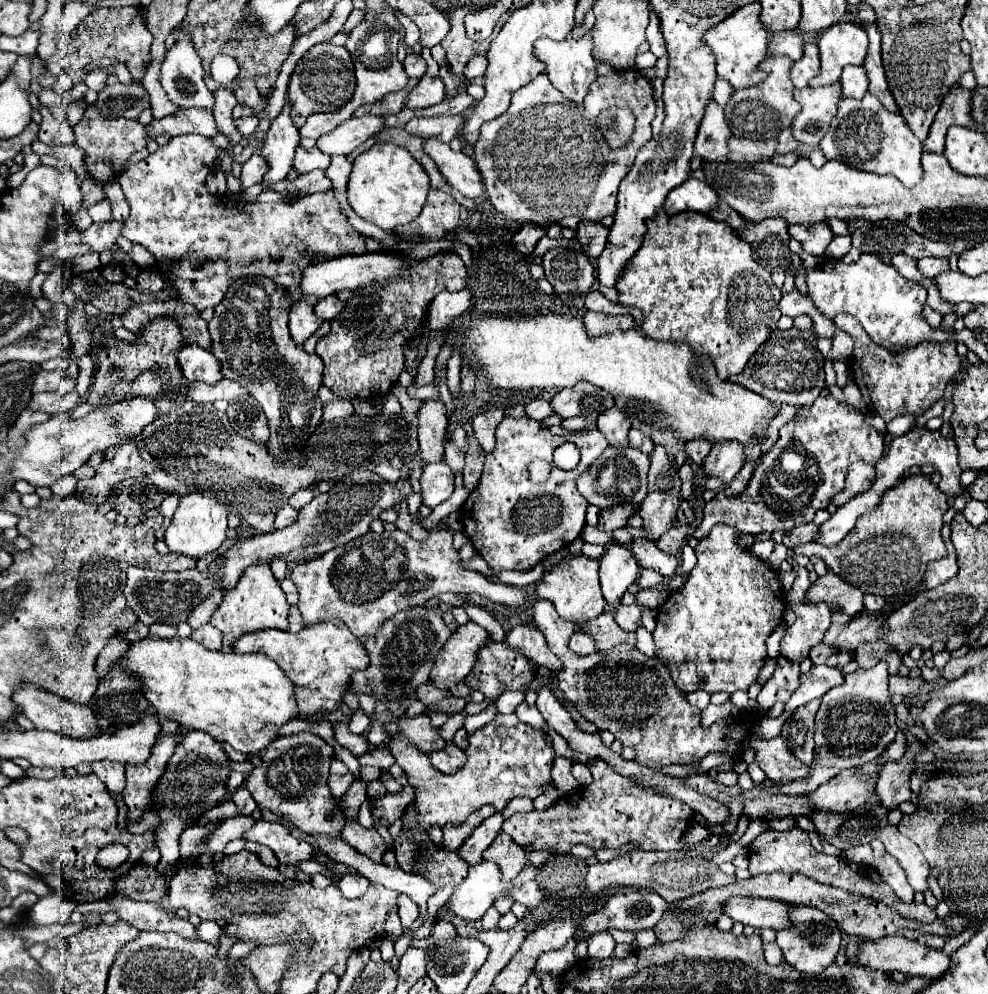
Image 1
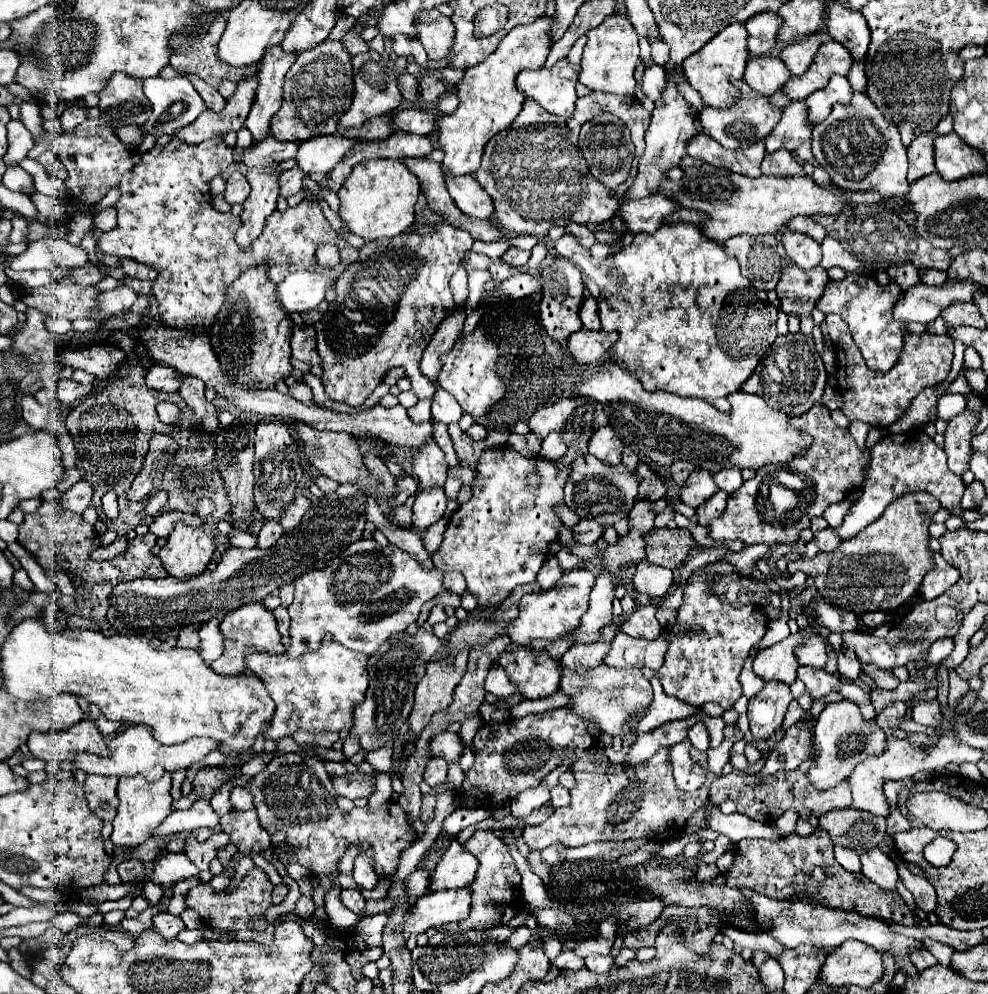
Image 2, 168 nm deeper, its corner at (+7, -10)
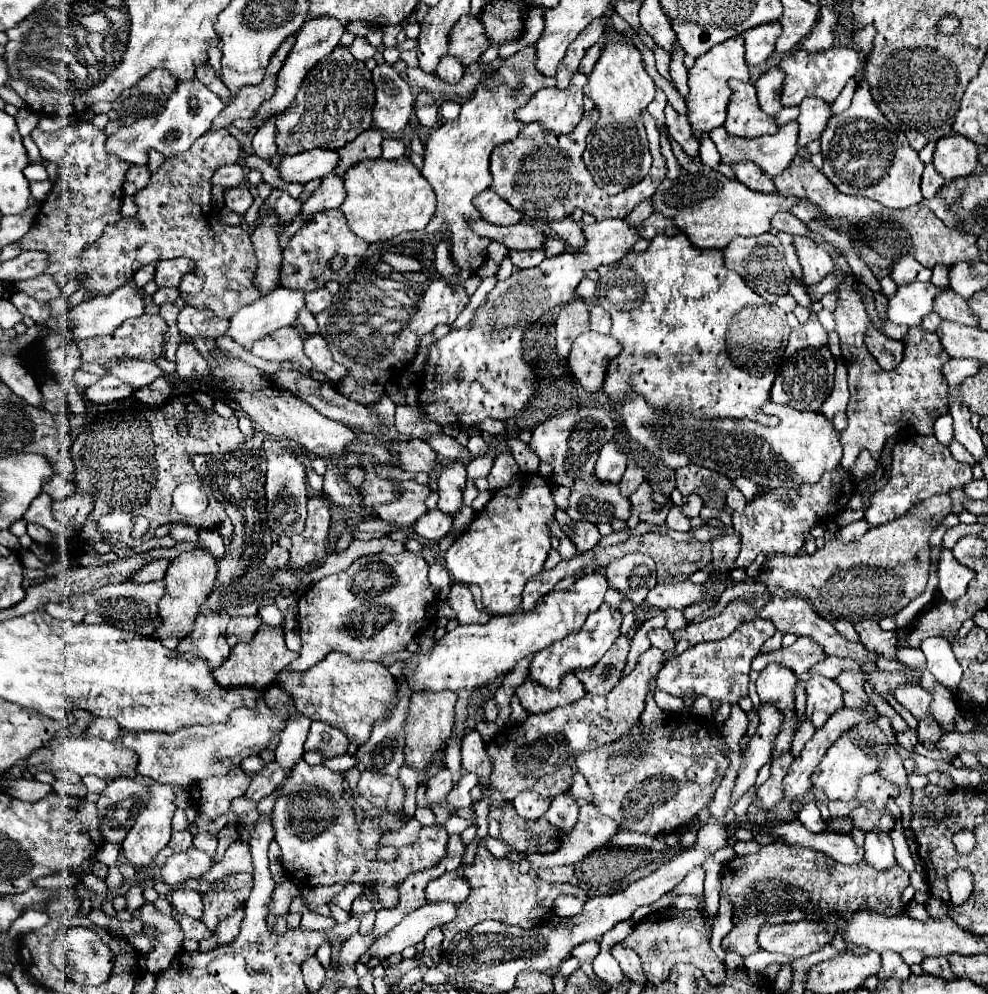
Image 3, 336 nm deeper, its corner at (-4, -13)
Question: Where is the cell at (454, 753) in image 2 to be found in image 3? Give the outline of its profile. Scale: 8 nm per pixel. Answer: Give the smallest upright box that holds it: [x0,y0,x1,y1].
[462,730,492,802]

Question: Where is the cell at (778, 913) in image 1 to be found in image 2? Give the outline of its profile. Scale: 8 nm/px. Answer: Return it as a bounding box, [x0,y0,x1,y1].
[751,893,921,955]

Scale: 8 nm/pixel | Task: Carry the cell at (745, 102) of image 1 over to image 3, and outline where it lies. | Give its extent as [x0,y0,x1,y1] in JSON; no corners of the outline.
[724,82,778,138]

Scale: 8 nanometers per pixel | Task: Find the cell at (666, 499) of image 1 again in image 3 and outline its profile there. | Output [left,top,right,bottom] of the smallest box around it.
[606,554,656,606]

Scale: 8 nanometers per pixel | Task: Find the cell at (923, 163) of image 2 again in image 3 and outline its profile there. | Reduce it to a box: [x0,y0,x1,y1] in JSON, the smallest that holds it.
[922,164,948,200]

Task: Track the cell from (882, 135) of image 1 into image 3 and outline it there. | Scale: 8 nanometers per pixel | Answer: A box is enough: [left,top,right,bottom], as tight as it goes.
[820,80,924,210]

